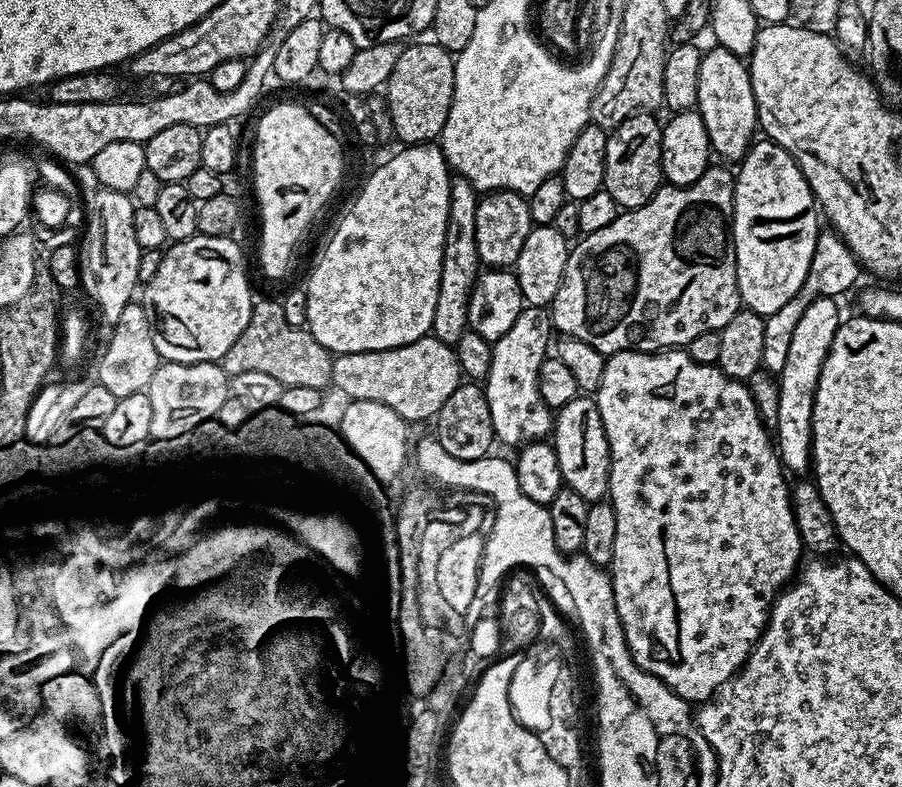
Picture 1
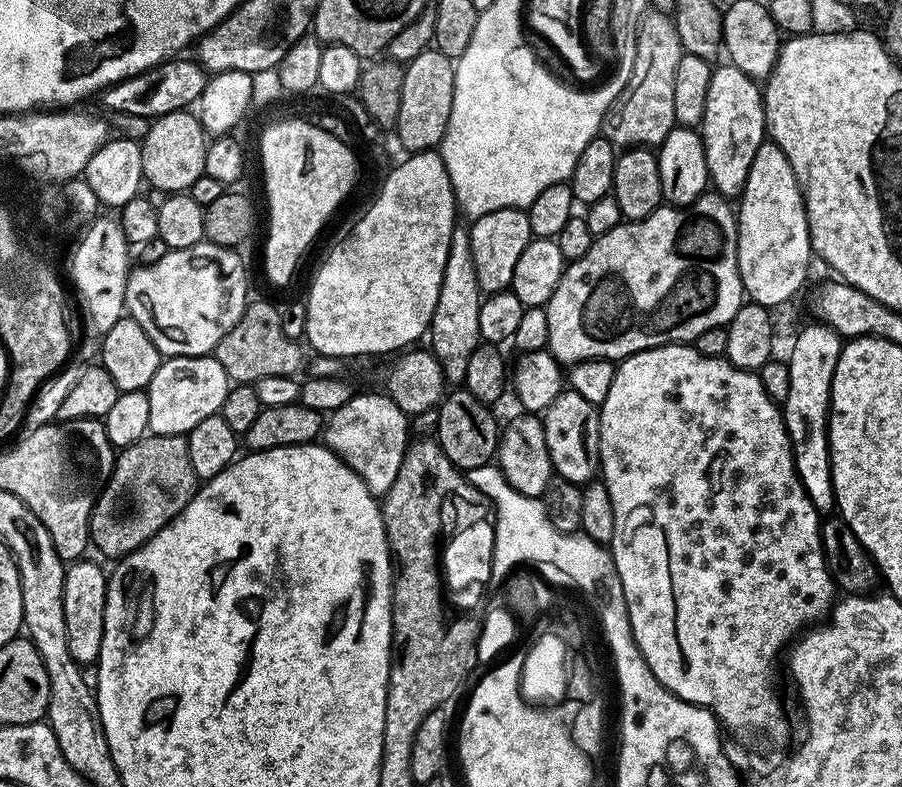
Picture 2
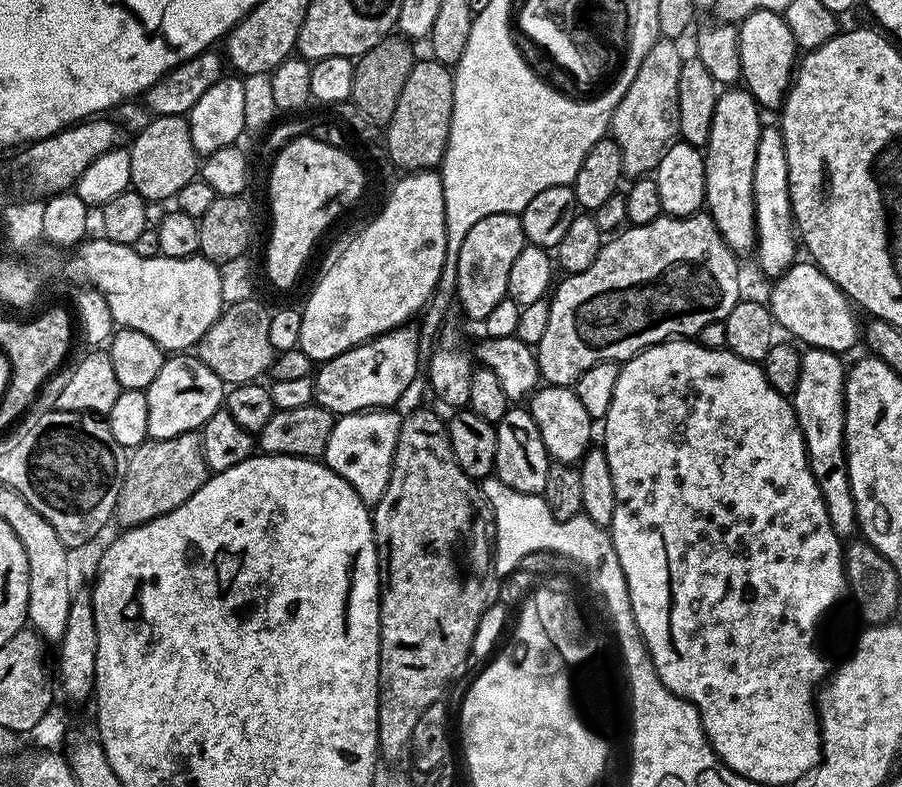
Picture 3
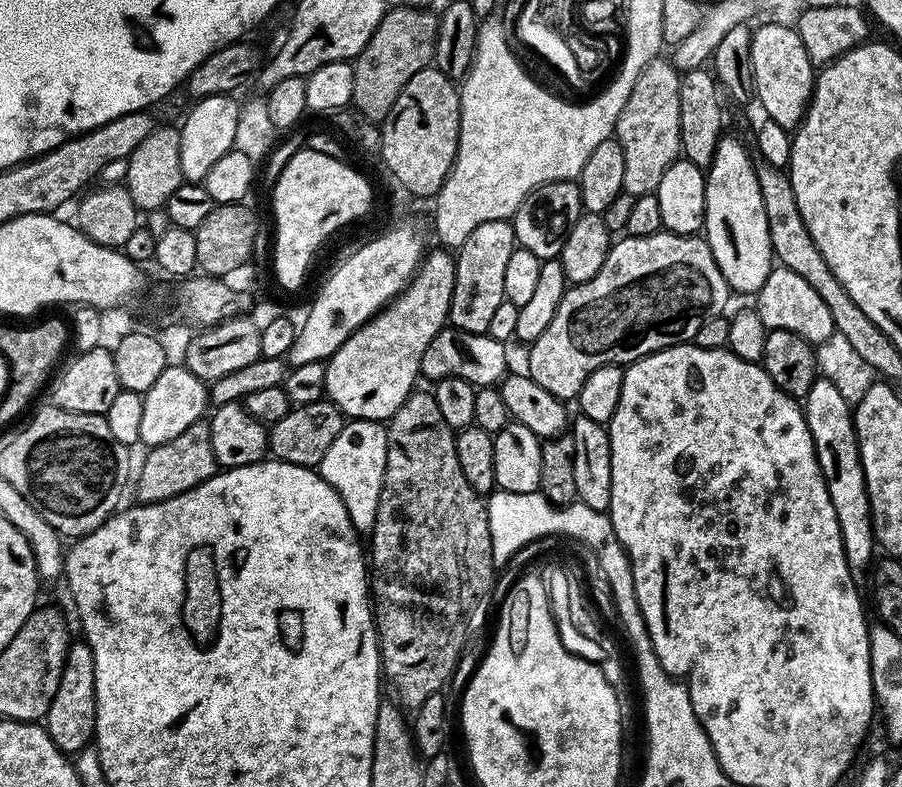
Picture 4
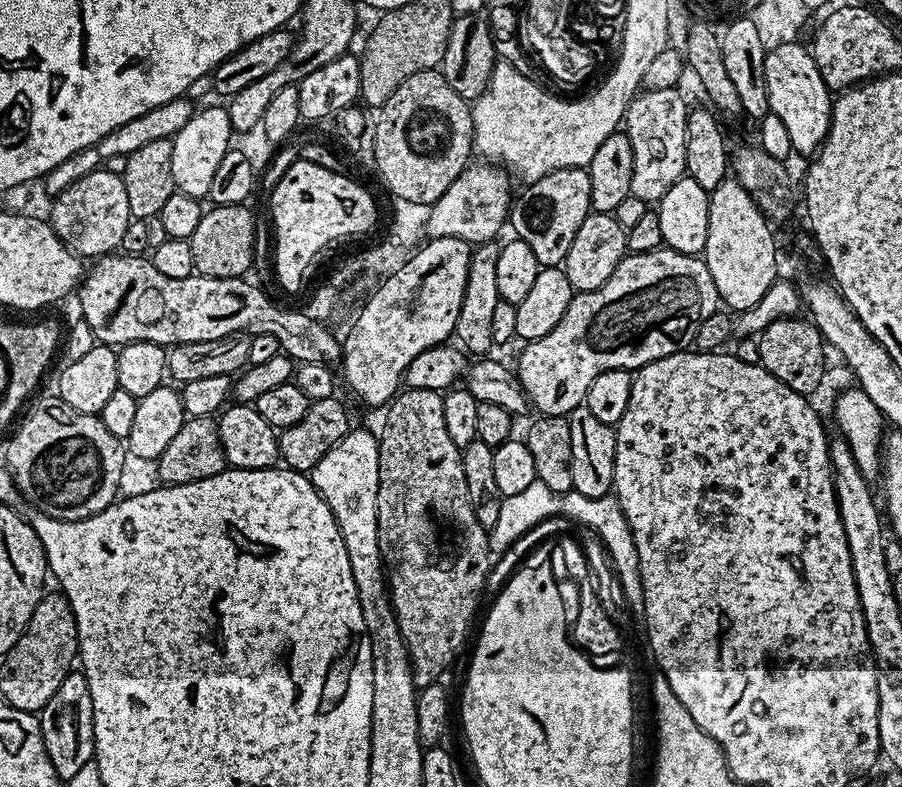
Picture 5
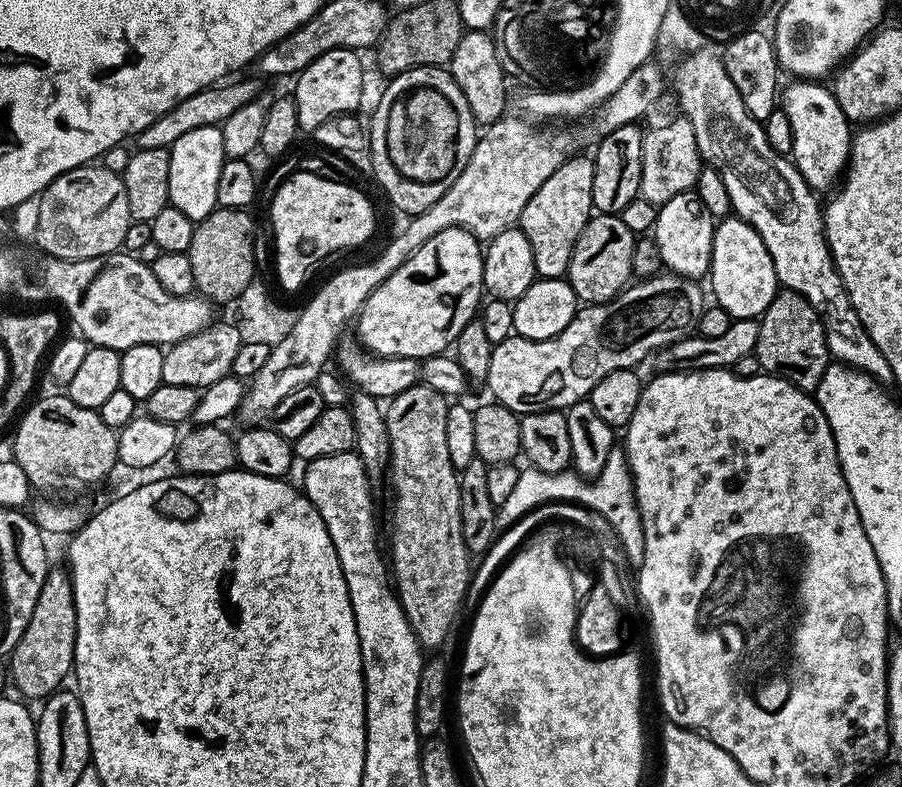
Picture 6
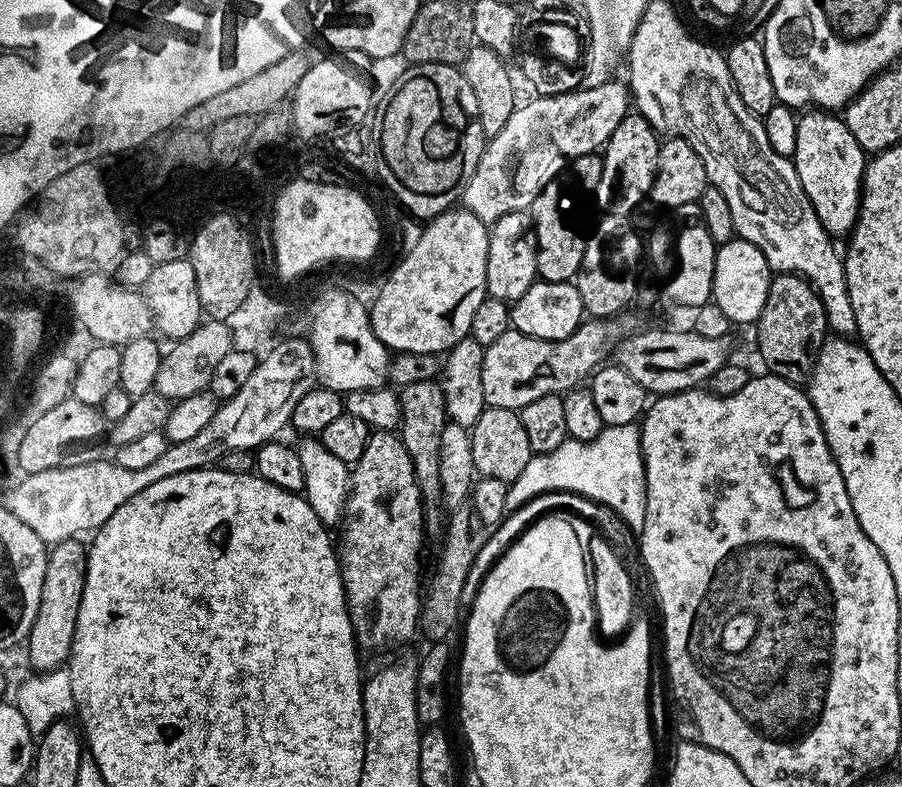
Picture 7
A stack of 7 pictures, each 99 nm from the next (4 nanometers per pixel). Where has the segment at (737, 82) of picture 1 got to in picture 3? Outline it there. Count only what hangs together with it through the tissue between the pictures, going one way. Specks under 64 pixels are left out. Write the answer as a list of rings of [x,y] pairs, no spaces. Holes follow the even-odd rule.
[[[732,86],[720,92],[714,106],[714,122],[704,153],[706,194],[704,203],[722,238],[733,252],[751,253],[756,247],[756,205],[754,194],[754,154],[758,154],[758,138],[762,109],[743,87]]]

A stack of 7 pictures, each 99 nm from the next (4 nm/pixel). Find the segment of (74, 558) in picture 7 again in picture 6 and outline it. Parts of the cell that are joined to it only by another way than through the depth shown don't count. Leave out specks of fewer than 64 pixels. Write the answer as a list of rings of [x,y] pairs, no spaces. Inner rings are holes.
[[[49,567],[42,582],[42,590],[38,594],[38,602],[34,602],[34,614],[30,614],[30,622],[26,630],[22,630],[22,638],[18,638],[14,650],[10,653],[10,684],[13,689],[16,687],[21,692],[19,695],[25,701],[43,701],[57,691],[63,685],[60,683],[67,676],[69,679],[74,672],[74,586],[71,575],[63,567],[60,568]]]

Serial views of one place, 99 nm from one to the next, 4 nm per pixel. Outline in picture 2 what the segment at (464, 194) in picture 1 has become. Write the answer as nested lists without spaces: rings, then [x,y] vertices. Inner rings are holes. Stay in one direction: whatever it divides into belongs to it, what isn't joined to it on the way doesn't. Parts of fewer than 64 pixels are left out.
[[[458,226],[450,238],[450,250],[446,254],[446,270],[442,270],[442,290],[438,290],[438,306],[434,306],[430,325],[430,337],[432,336],[430,350],[438,358],[444,379],[449,385],[463,385],[470,354],[482,343],[478,330],[481,299],[478,276],[474,274],[474,258],[470,254],[468,228]]]

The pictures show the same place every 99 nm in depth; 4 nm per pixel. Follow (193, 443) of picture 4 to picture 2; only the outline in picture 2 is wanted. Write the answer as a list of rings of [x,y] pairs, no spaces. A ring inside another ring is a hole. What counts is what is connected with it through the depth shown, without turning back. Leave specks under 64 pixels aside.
[[[187,435],[143,436],[129,448],[119,449],[116,465],[99,489],[90,518],[91,543],[104,556],[129,556],[191,502],[197,487]]]

